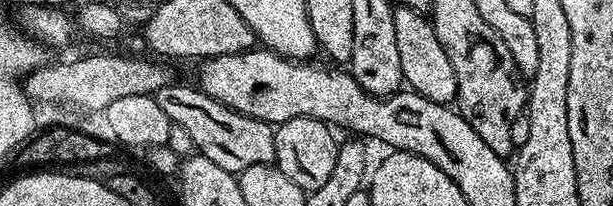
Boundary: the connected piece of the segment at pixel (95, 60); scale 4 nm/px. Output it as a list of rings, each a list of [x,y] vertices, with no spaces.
[[[90,54],[87,58],[74,58],[67,66],[50,66],[43,64],[38,69],[27,74],[24,79],[24,89],[26,97],[34,104],[39,102],[51,102],[54,106],[75,106],[78,110],[87,110],[94,114],[104,112],[108,104],[115,100],[121,100],[123,96],[144,96],[145,94],[153,96],[160,88],[171,85],[172,78],[170,74],[161,66],[163,63],[144,62],[140,58],[120,58],[116,54]]]

